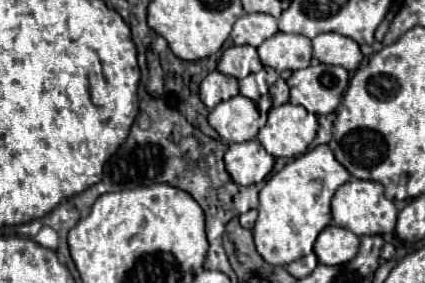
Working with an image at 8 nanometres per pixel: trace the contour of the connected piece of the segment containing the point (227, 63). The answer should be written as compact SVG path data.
M230 46L224 50L220 62L218 62L218 70L222 74L234 76L238 80L246 78L248 74L260 72L262 70L262 62L258 58L258 52L254 46Z

